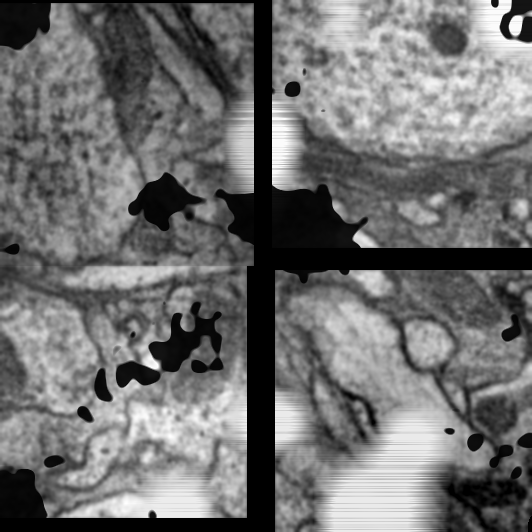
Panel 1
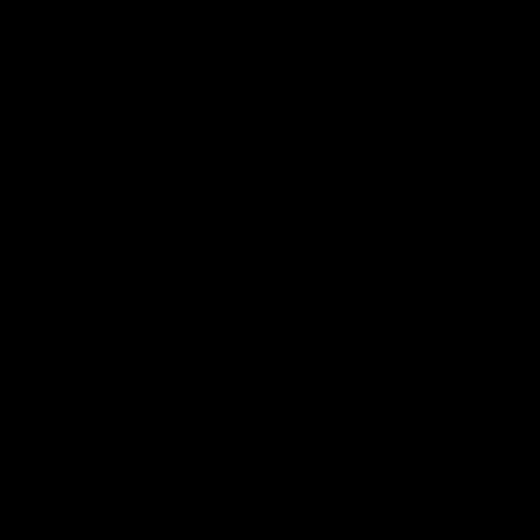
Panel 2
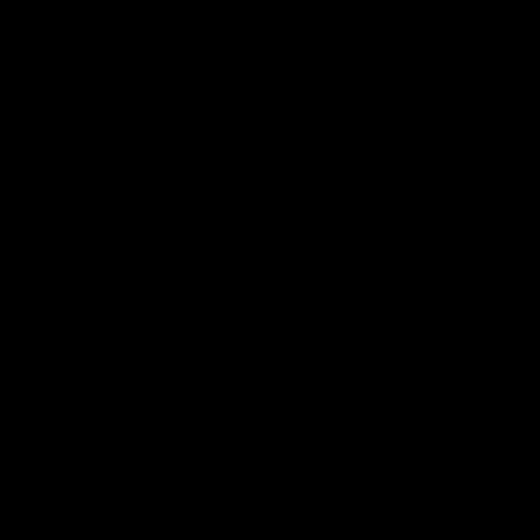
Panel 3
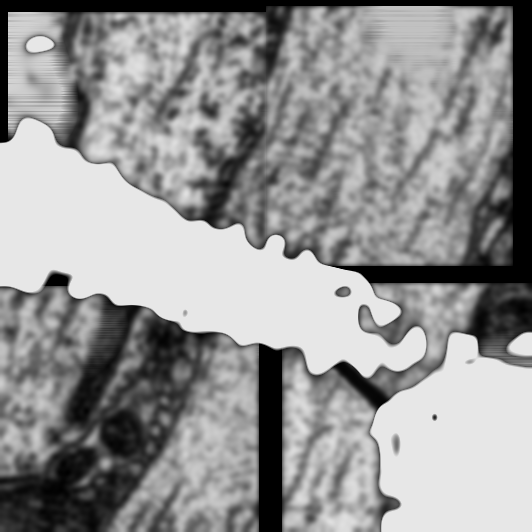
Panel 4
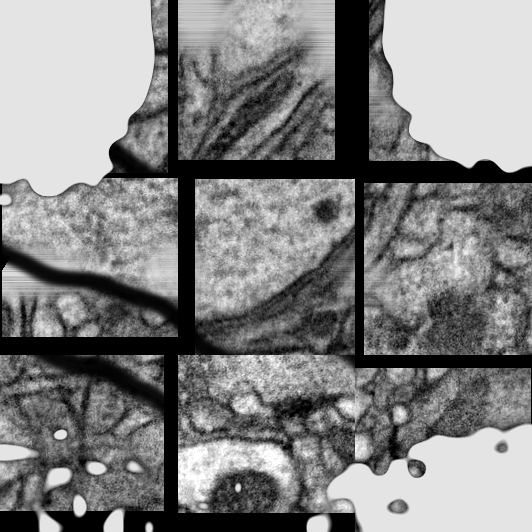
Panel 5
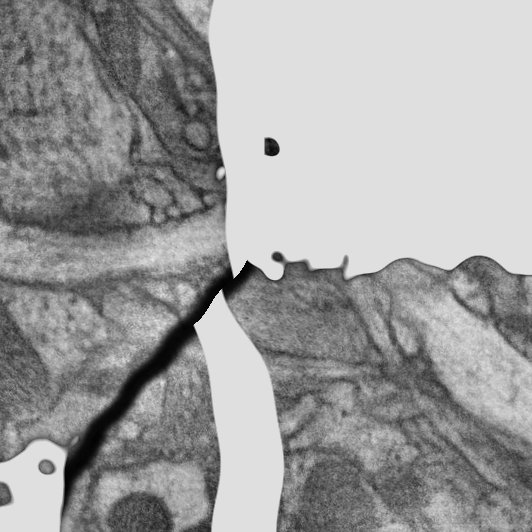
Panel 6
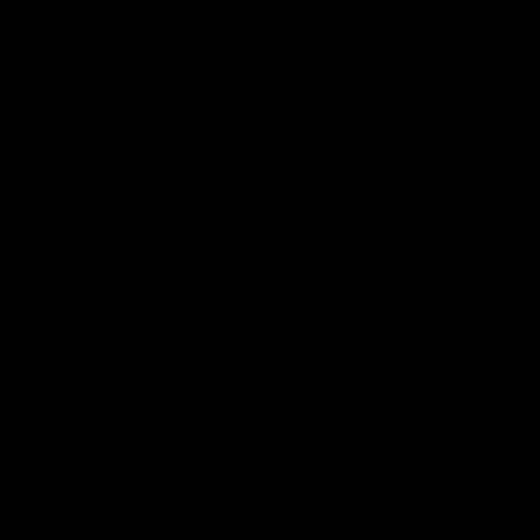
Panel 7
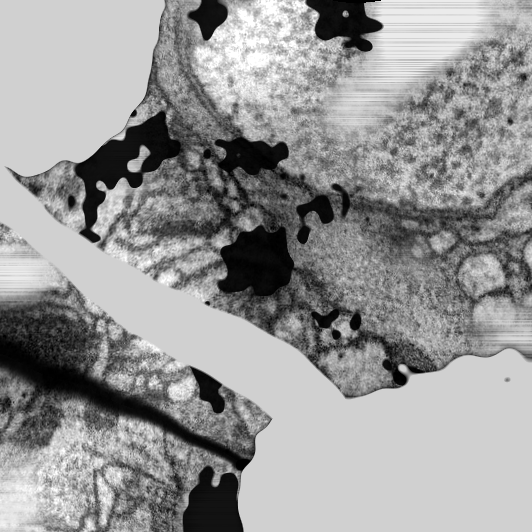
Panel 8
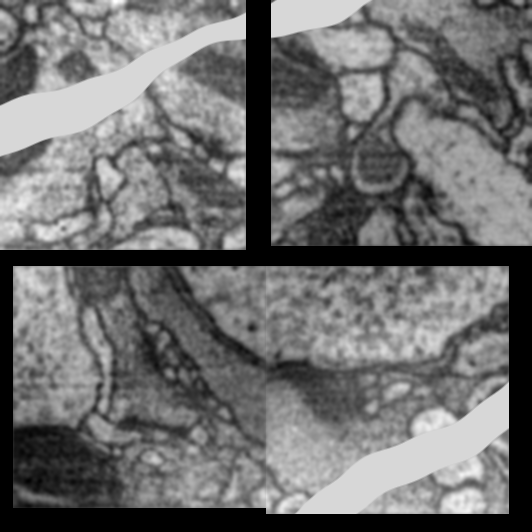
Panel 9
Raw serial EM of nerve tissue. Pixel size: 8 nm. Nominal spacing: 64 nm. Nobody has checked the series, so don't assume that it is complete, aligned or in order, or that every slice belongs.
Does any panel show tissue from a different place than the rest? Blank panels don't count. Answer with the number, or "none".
4

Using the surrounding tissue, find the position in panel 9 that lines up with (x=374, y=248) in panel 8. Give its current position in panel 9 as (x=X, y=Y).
(x=318, y=419)

